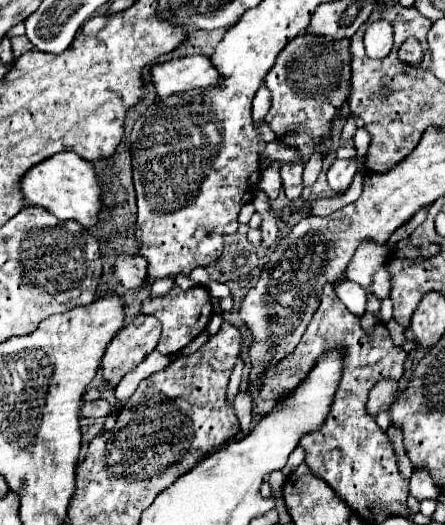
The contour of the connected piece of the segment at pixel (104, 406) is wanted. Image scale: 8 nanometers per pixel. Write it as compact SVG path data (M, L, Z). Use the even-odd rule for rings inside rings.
M97 400L97 402L91 402L91 404L83 404L81 406L81 414L85 418L103 418L103 416L109 416L113 412L119 412L121 410L121 404L109 404L107 400Z

